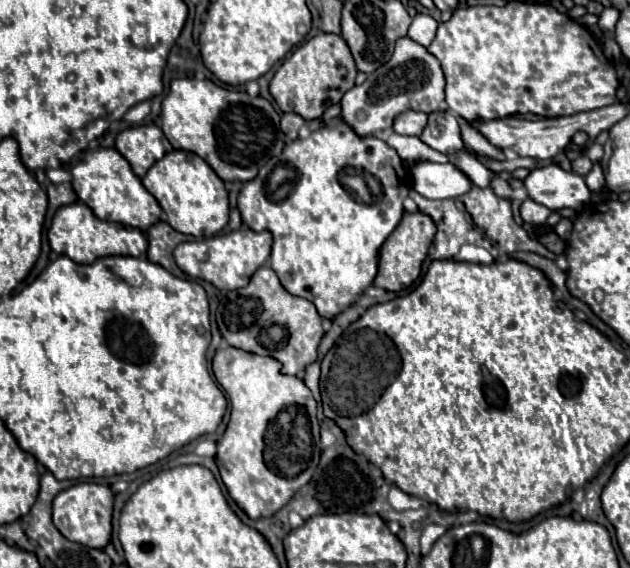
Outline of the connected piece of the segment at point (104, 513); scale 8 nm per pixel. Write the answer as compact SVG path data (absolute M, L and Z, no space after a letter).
M90 481L76 483L56 495L52 519L56 529L68 541L74 541L86 547L104 549L110 543L110 533L112 533L112 503L114 503L114 493L110 491L108 485L98 485Z

